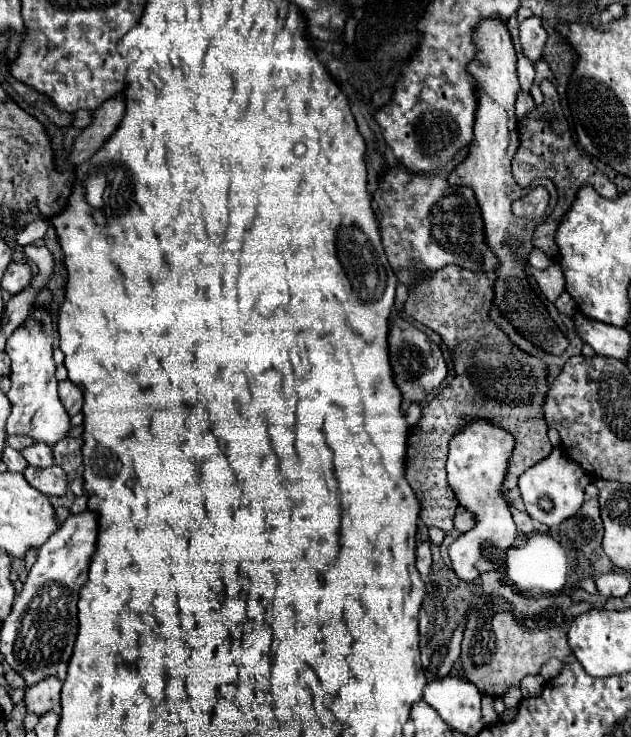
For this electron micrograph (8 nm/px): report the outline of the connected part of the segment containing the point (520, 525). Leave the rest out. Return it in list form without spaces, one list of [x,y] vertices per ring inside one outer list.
[[[511,505],[511,513],[513,513],[513,521],[515,521],[515,525],[517,525],[519,535],[527,537],[529,533],[533,533],[533,531],[535,531],[535,529],[533,529],[533,519],[531,519],[525,511],[519,511],[517,507],[513,507],[513,505]]]

